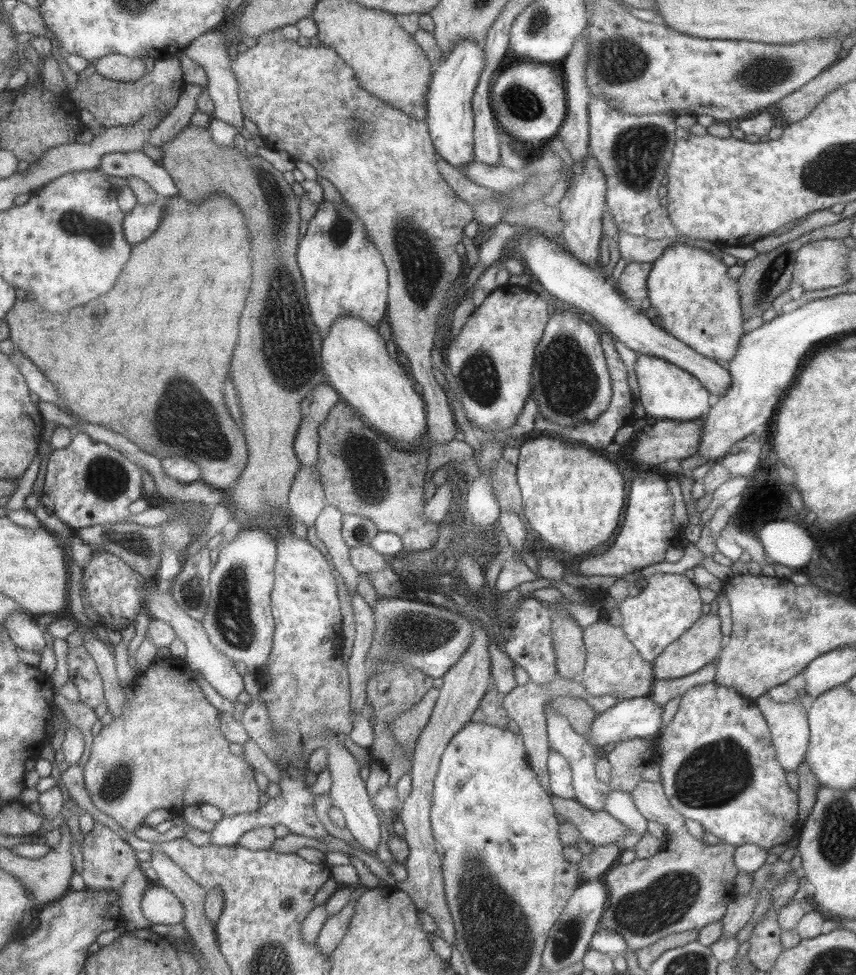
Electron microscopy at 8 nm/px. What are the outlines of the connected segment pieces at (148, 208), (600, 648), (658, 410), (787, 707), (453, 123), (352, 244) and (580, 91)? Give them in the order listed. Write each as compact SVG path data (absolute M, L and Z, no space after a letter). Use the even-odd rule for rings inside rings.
M163 198L152 204L137 204L125 214L123 229L128 244L136 245L152 236L163 217L163 204Z
M603 615L597 622L584 628L584 645L587 659L580 676L586 692L592 696L609 694L618 700L646 696L652 690L655 674L653 663L642 658L639 650L626 638L621 626L612 626Z
M637 353L635 373L640 387L639 401L647 414L657 419L691 421L705 418L711 409L710 393L693 374L664 358Z
M804 689L800 690L799 697L790 699L787 703L776 703L768 694L762 694L755 698L755 703L759 706L762 714L768 723L774 746L777 748L776 757L785 771L796 771L800 763L805 760L805 754L809 747L809 708L804 704L803 698L807 694Z
M462 39L454 45L451 53L434 67L432 83L427 94L427 117L429 133L435 152L456 168L462 170L475 160L474 157L474 109L473 94L482 70L486 68L483 43Z
M323 200L309 220L305 236L299 243L297 263L305 280L310 314L320 333L326 334L330 325L344 315L356 315L378 329L378 323L387 316L389 299L389 272L381 252L369 240L365 224L346 202L338 204Z
M582 38L579 43L573 45L572 51L568 53L568 56L564 60L564 80L565 80L565 91L567 92L567 115L564 124L560 127L557 137L560 138L562 144L574 161L585 161L589 154L589 110L588 103L590 101L591 92L589 91L588 84L586 84L586 78L584 78L584 67L588 62L589 51L586 40Z

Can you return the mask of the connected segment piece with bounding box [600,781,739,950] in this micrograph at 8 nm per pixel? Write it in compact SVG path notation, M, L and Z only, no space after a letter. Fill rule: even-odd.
M641 781L638 787L632 790L631 795L644 818L664 824L673 836L673 840L666 842L662 850L654 856L646 859L634 859L626 865L620 864L604 876L604 884L607 886L609 898L600 927L621 934L628 949L640 950L669 934L683 933L694 929L700 930L707 924L718 922L724 918L727 904L731 903L736 895L734 879L739 868L735 865L737 847L726 843L706 844L688 832L686 825L684 825L686 818L674 810L660 781Z

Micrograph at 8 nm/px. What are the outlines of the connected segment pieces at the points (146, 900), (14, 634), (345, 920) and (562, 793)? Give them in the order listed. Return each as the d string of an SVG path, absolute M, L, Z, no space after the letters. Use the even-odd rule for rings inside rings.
M160 885L149 886L149 889L143 892L141 909L150 925L178 924L184 918L184 907L180 900L171 890Z
M14 613L10 618L6 616L3 625L6 634L17 646L41 655L46 646L44 634L39 624L34 624L26 613Z
M356 899L348 901L340 912L327 918L317 936L317 945L322 954L330 956L331 952L340 944L355 913L356 905Z
M550 751L547 758L547 769L549 772L549 792L552 796L572 799L575 796L574 787L572 787L573 770L571 764L559 752Z

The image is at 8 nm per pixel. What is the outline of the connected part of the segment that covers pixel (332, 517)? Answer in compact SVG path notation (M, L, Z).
M326 504L314 524L318 538L324 542L328 554L332 557L332 564L345 580L350 595L357 592L360 571L351 564L349 551L351 550L342 537L343 514L334 505Z

